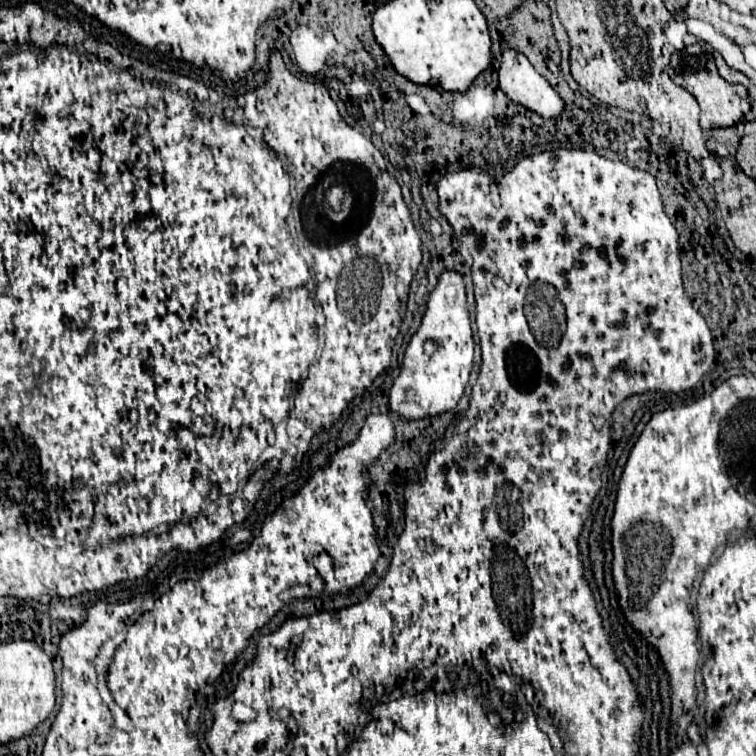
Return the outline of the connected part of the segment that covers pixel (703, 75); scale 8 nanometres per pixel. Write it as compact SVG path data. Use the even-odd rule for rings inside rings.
M688 45L680 51L676 51L670 59L668 75L676 85L682 85L698 101L702 129L732 127L732 125L741 122L745 114L751 109L748 91L744 91L744 85L726 83L716 71L712 53L706 53L700 45Z

